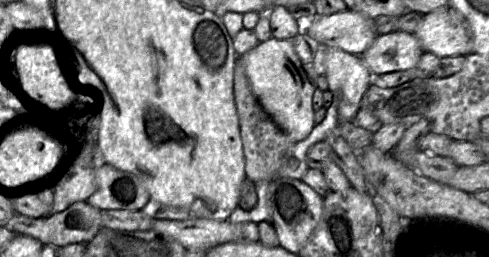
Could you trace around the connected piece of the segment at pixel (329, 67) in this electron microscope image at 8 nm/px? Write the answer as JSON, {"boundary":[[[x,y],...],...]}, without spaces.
{"boundary":[[[327,47],[324,75],[329,90],[337,97],[338,125],[353,121],[374,78],[361,56]]]}

